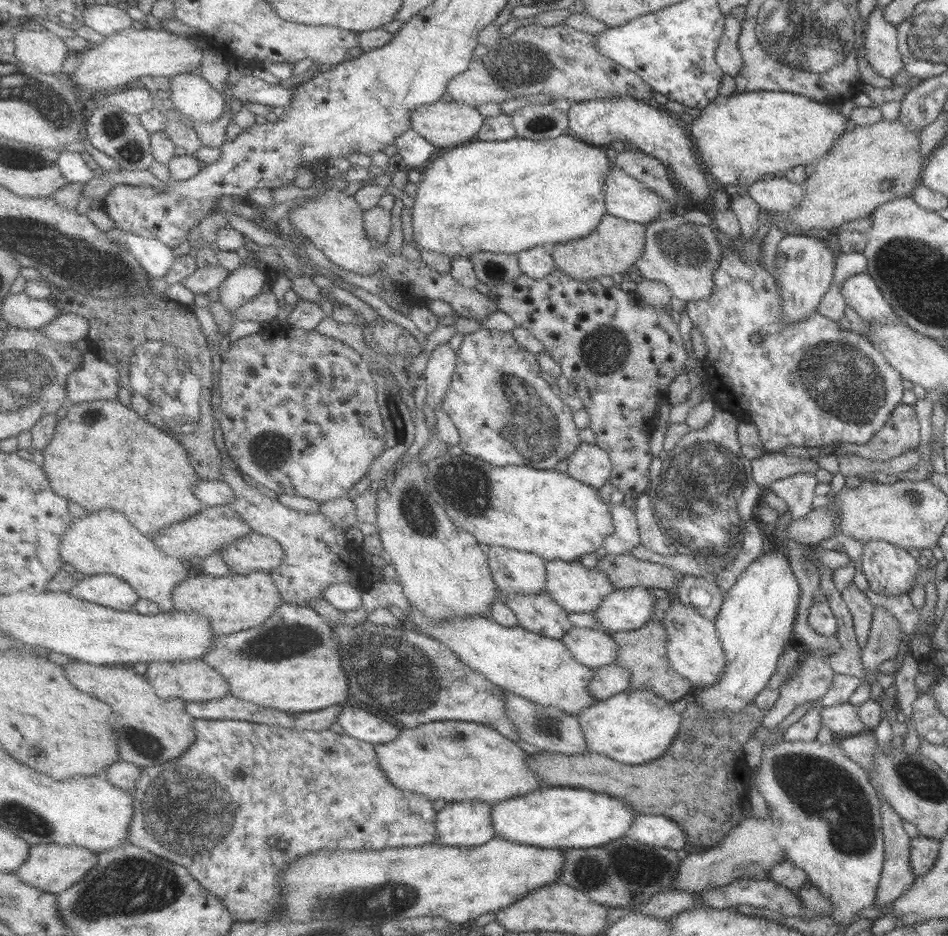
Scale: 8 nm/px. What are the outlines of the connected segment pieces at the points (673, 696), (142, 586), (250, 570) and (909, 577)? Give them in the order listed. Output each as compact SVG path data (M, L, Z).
M650 621L635 630L613 632L610 637L616 642L615 667L625 670L629 675L628 690L652 690L663 700L673 703L682 697L688 697L694 686L686 678L675 673L666 659L666 634L660 621Z
M111 508L75 518L64 536L61 555L65 564L70 564L84 576L114 574L126 579L140 597L156 602L165 612L174 610L172 598L175 588L189 576L186 560L165 554L151 537L131 525L126 514Z
M254 531L239 541L235 540L220 553L233 573L242 575L271 572L285 562L287 556L277 540Z
M883 541L862 545L861 572L875 594L897 596L915 586L918 565L905 549Z

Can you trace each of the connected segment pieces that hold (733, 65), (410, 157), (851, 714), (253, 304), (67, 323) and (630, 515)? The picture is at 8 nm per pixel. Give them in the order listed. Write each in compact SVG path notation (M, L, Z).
M724 15L724 29L715 51L715 63L721 72L729 77L737 76L741 69L741 56L737 48L737 40L740 33L740 21L733 15Z
M414 129L401 133L394 140L394 146L408 168L420 171L432 161L431 158L435 156L438 147Z
M848 703L823 707L820 710L820 726L825 726L831 734L844 736L865 731L863 723L856 715L856 706Z
M266 290L259 296L247 301L243 306L234 310L233 323L243 322L243 320L251 320L253 322L268 322L272 318L278 318L281 310L279 310L279 302L275 294L271 290Z
M62 312L43 329L47 338L55 342L79 342L87 340L91 332L90 322L79 314Z
M622 503L610 504L613 533L603 539L602 548L606 555L627 555L627 551L639 545L639 532L634 512Z

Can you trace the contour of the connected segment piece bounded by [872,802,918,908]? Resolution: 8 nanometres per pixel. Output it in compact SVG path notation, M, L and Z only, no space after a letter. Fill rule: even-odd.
M880 802L880 819L882 835L884 840L884 861L882 864L882 871L880 879L873 897L872 906L878 906L878 908L886 908L889 902L894 901L900 894L903 894L904 890L911 886L911 883L918 877L912 873L909 857L909 837L903 831L902 818L887 804L887 802Z

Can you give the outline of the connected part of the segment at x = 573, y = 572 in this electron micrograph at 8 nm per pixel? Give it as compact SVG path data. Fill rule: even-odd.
M560 559L547 562L547 588L545 594L555 599L567 612L591 612L602 604L607 594L615 588L611 587L610 579L597 568L588 570L577 561L566 562Z

